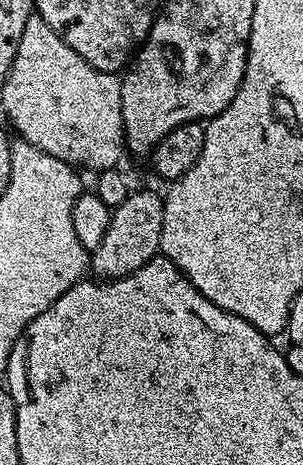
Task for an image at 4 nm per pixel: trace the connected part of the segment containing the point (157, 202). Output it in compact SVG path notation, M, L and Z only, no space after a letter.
M135 189L124 204L113 207L110 222L102 234L100 244L89 255L89 269L95 270L102 280L123 278L159 257L162 249L162 225L164 224L164 198L161 193Z

